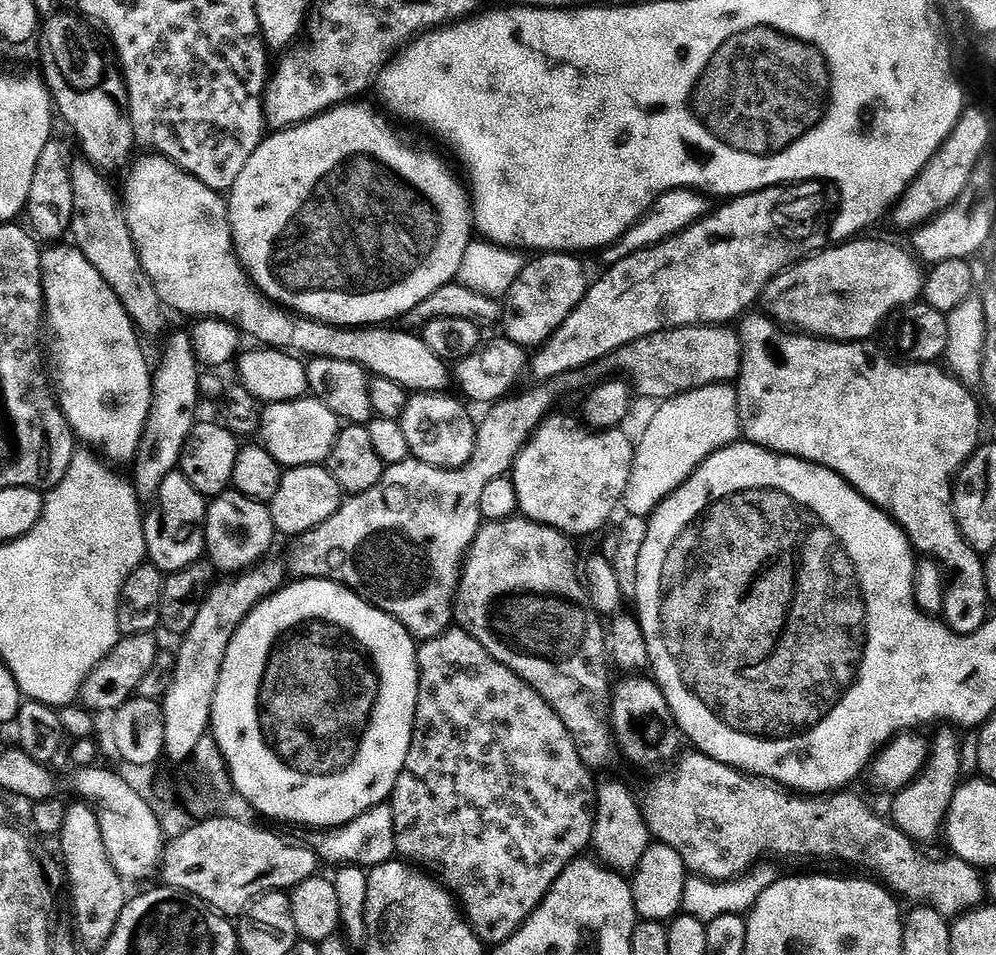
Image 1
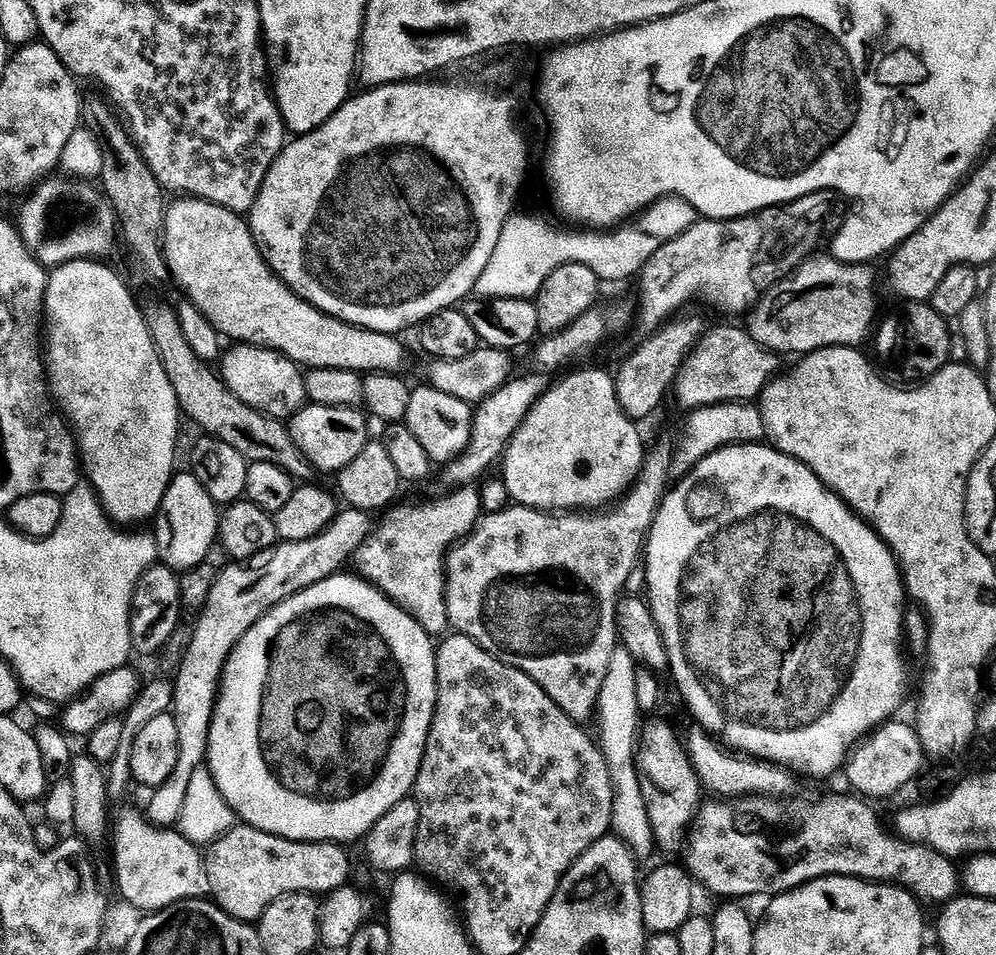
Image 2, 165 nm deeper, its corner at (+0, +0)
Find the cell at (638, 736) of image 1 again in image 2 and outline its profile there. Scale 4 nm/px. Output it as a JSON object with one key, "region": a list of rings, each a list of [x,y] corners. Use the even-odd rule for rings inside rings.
{"region":[[[666,724],[643,725],[636,745],[636,769],[655,847],[659,851],[661,848],[664,854],[672,854],[672,846],[678,846],[678,838],[686,838],[682,835],[682,830],[691,829],[702,803],[700,777],[687,760],[678,743],[678,736]]]}

